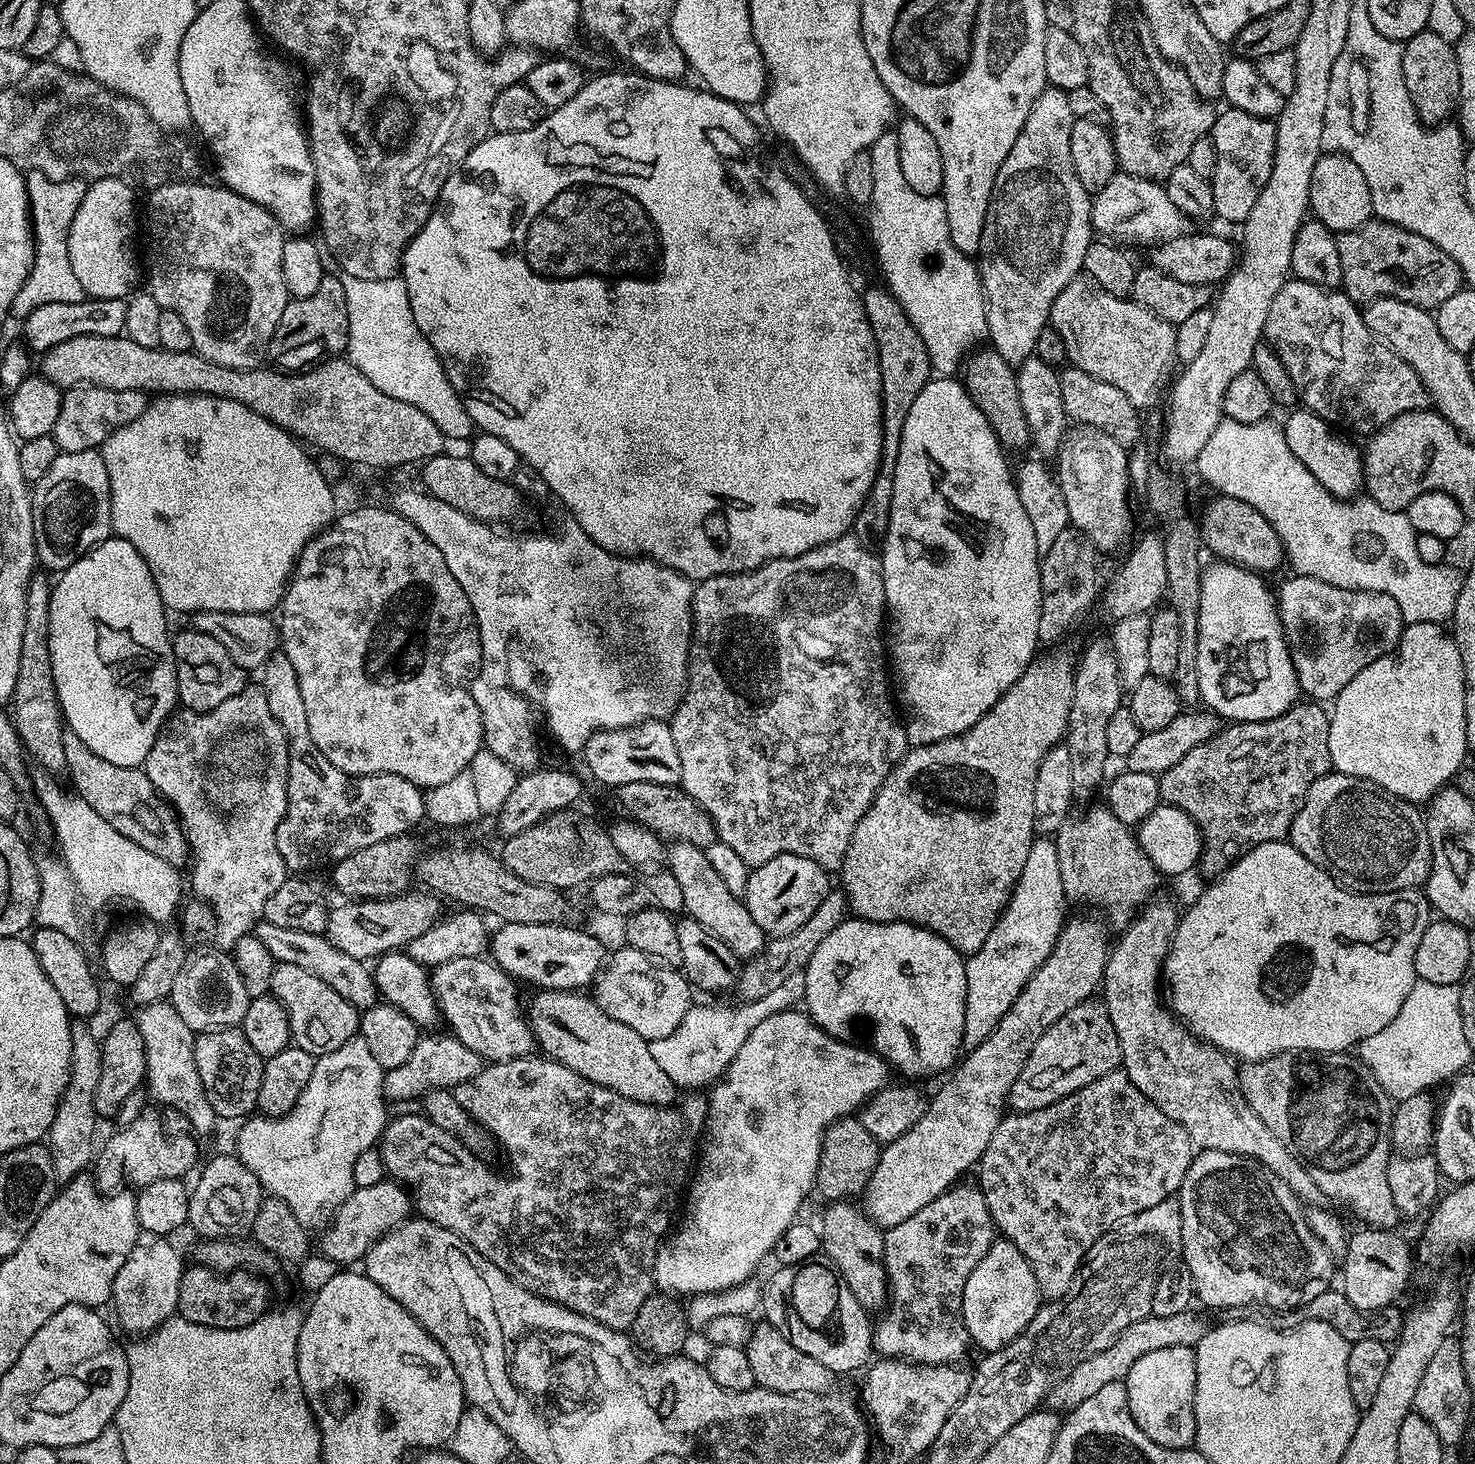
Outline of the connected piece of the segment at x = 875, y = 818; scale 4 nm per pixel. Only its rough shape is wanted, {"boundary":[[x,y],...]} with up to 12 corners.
{"boundary":[[1048,650],[857,822],[853,917],[962,954],[1037,835],[1078,660]]}

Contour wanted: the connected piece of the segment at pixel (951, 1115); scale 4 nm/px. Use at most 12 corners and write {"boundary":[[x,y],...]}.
{"boundary":[[1072,915],[924,1117],[862,1211],[906,1222],[979,1161],[1034,1042],[1097,995],[1109,929]]}

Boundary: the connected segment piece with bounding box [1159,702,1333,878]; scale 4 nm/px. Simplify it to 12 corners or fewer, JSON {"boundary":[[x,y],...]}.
{"boundary":[[1329,713],[1232,722],[1160,775],[1198,872],[1284,840],[1333,771]]}

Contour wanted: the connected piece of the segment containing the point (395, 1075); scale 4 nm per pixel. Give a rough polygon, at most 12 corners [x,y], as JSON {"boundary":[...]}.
{"boundary":[[451,1034],[421,1035],[384,1073],[389,1101],[473,1080],[482,1058]]}

